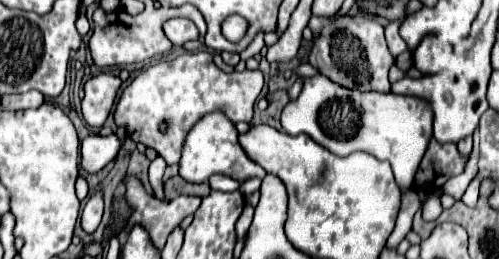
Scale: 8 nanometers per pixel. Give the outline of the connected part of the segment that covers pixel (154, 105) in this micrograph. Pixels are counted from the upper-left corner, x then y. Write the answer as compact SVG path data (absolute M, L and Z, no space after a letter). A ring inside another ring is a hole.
M186 52L174 60L158 62L142 70L120 94L114 122L126 130L126 136L134 142L142 142L148 148L154 148L168 164L178 164L182 156L182 144L186 132L208 112L222 108L232 122L252 122L254 104L262 90L262 72L244 70L244 72L222 72L214 60L212 52ZM162 120L170 122L168 134L158 130Z

